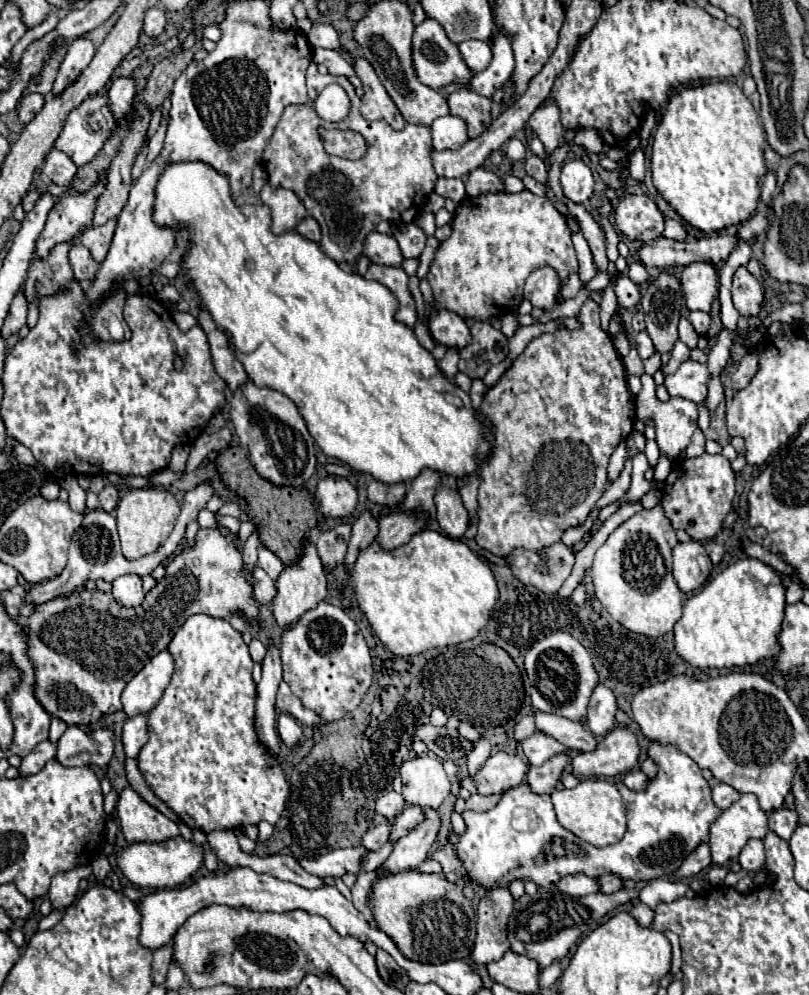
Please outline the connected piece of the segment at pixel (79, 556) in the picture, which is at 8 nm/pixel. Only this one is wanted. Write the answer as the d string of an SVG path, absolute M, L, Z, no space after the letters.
M201 484L201 486L197 486L195 490L187 492L187 494L185 494L185 500L183 500L183 506L181 506L181 516L177 518L177 524L175 524L173 532L169 534L169 538L159 546L157 552L139 558L139 562L129 562L129 560L123 558L121 548L119 548L119 536L117 536L115 518L113 518L111 514L103 512L101 508L91 510L91 512L85 512L85 518L83 518L81 526L73 532L68 550L68 561L65 570L63 570L63 574L59 574L55 580L29 586L27 592L25 592L25 604L43 604L43 602L47 602L47 600L51 600L51 598L55 598L55 596L69 594L69 592L81 588L87 578L91 578L91 580L103 578L103 580L113 582L115 578L119 578L119 576L123 576L123 574L139 574L139 576L151 574L159 564L163 564L167 558L171 558L171 556L179 550L179 546L181 546L183 538L185 538L187 526L197 520L197 514L205 508L205 504L207 504L207 500L209 500L211 496L213 496L213 490L211 490L209 484Z

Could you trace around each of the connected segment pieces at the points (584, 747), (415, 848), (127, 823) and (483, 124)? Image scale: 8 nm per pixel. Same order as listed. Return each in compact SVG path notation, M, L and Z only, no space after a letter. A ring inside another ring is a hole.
M535 712L535 724L537 724L539 732L545 732L545 734L553 736L567 750L593 752L597 748L595 736L589 732L589 728L583 722L567 720L567 718L555 716L555 714Z
M423 808L423 820L395 844L391 856L383 864L385 872L377 870L377 874L379 876L395 874L419 866L423 860L427 860L427 854L431 852L437 840L439 828L441 828L439 812L435 808Z
M131 786L119 794L117 818L121 832L129 844L133 842L163 842L179 836L173 820L163 816L157 808L147 804Z
M461 88L447 96L449 114L465 120L469 140L479 138L491 124L491 100Z

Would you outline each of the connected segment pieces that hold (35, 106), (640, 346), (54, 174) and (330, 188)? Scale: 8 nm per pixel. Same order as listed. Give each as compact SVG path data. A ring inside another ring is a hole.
M27 94L27 96L23 96L23 100L19 102L19 106L17 106L17 112L19 112L19 120L23 122L23 124L27 124L27 122L31 122L37 114L39 114L39 110L43 108L43 96L41 94Z
M643 330L635 336L635 342L637 342L637 350L639 350L639 356L645 360L645 358L651 358L655 354L655 346L653 346L653 340L649 338L649 334Z
M51 148L47 158L45 158L45 166L43 166L43 176L59 186L65 186L73 180L75 172L77 172L77 166L69 160L67 154L59 152L57 148Z
M311 62L309 68L307 68L307 90L309 90L309 100L313 102L321 90L331 84L331 82L343 82L343 88L349 92L349 98L351 98L351 118L349 120L341 120L341 122L325 122L321 120L315 110L311 108L311 104L307 106L287 106L275 132L273 132L273 138L271 142L267 144L265 148L265 154L263 154L263 166L269 174L269 184L271 186L281 186L281 188L289 188L293 190L299 200L303 202L303 206L307 208L307 214L313 216L319 226L321 226L321 232L323 232L323 240L321 240L321 248L327 256L331 256L337 264L349 268L357 262L357 256L361 254L361 248L363 248L363 236L367 236L367 232L373 232L375 226L381 222L381 220L389 220L389 222L413 222L421 210L423 210L423 204L427 200L427 196L433 192L433 186L435 186L435 180L437 180L437 174L435 174L435 168L433 168L433 162L431 162L431 134L429 134L429 128L427 126L421 126L421 124L407 124L405 130L401 132L395 132L389 124L385 122L369 122L361 116L359 112L359 102L361 98L355 94L355 86L349 82L349 78L345 76L323 76L317 72L317 64ZM323 126L327 130L331 128L337 128L337 130L355 130L359 132L367 144L369 144L369 150L367 150L367 156L361 158L361 160L341 160L337 156L329 156L325 150L323 150L323 144L319 140L319 134L317 134L317 128Z

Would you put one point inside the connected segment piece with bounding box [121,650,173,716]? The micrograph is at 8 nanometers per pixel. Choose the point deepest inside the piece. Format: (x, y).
(145, 690)

